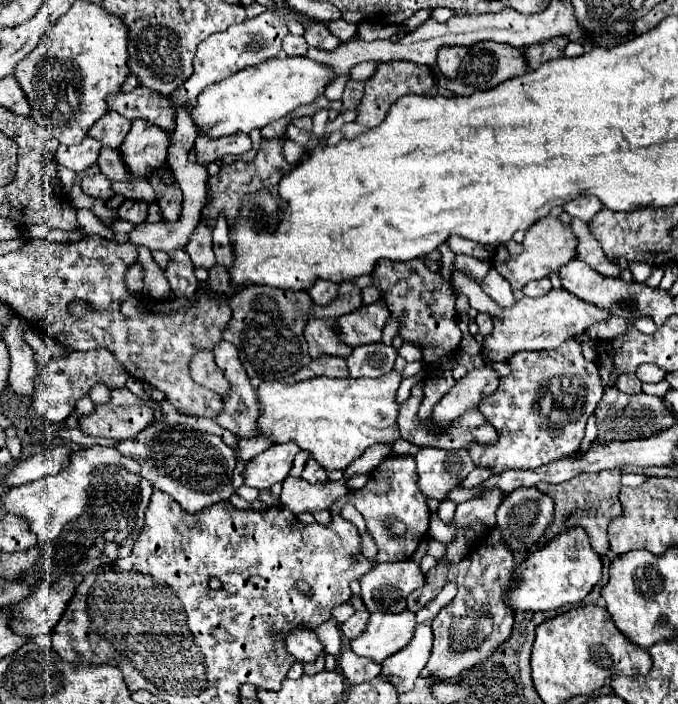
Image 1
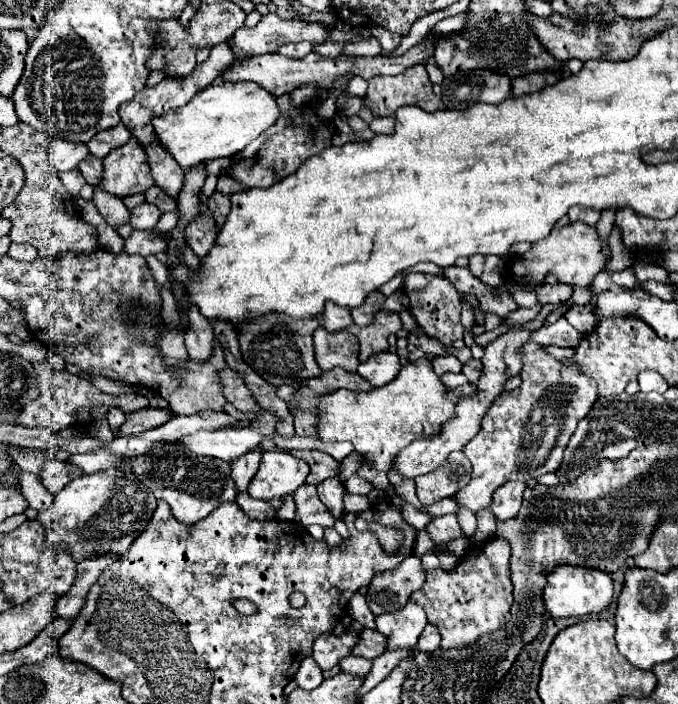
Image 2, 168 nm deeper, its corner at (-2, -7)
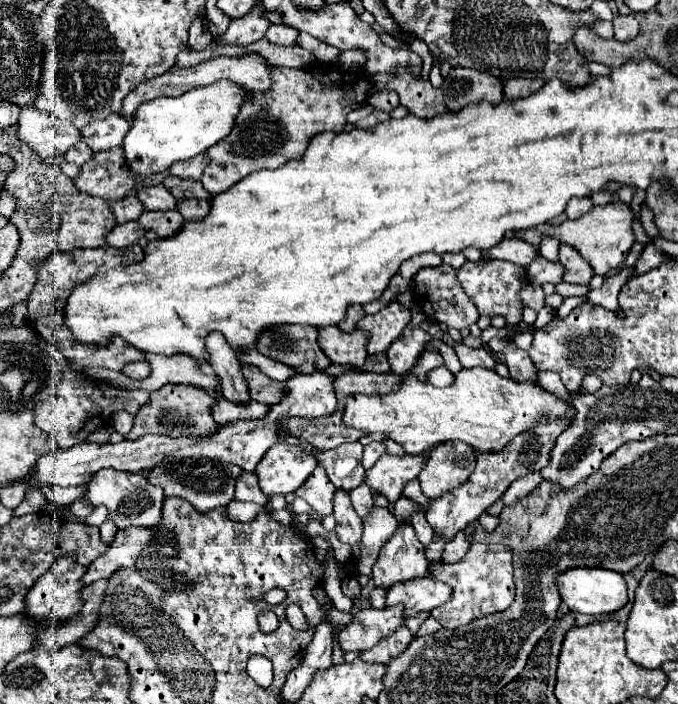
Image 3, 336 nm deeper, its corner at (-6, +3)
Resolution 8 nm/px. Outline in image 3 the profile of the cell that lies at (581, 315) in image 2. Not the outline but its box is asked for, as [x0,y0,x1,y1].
[585,268,633,310]

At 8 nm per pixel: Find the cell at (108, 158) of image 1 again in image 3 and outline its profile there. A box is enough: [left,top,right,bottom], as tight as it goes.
[65,142,93,166]

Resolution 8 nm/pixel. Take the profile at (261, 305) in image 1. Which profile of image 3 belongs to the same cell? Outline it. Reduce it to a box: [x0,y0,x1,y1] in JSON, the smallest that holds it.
[255,324,331,374]

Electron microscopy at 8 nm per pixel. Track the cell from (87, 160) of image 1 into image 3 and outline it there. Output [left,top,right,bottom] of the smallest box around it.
[19,106,81,158]

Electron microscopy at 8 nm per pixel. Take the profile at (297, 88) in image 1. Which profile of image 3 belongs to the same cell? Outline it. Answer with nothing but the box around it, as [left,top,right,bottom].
[123,80,251,176]

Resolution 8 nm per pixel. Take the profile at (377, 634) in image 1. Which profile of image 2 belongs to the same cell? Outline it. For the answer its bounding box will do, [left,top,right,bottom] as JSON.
[375,600,427,650]

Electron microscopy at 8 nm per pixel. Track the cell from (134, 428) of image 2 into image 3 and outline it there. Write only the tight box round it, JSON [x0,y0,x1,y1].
[127,384,219,438]

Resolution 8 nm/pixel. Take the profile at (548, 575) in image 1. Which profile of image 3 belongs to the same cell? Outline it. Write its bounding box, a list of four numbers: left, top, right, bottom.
[557,568,627,614]

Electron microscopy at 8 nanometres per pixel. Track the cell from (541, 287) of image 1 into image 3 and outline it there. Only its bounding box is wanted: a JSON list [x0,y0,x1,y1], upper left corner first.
[559,244,593,286]

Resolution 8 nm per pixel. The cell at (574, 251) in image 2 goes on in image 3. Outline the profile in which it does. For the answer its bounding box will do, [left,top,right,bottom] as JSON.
[517,200,635,276]

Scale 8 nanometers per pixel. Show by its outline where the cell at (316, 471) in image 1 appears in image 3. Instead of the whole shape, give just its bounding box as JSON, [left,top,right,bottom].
[333,488,361,544]

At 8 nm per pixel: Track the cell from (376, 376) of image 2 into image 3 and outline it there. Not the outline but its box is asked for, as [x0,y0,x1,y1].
[387,328,433,376]

